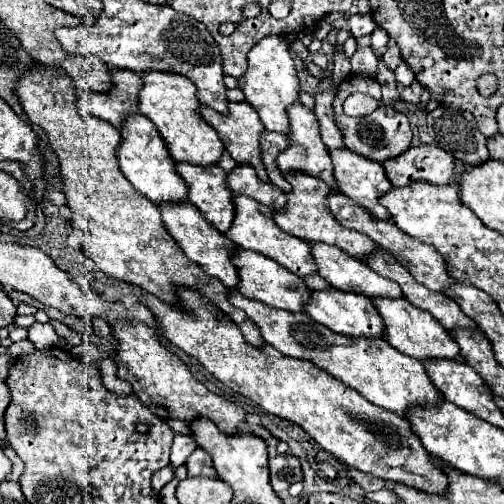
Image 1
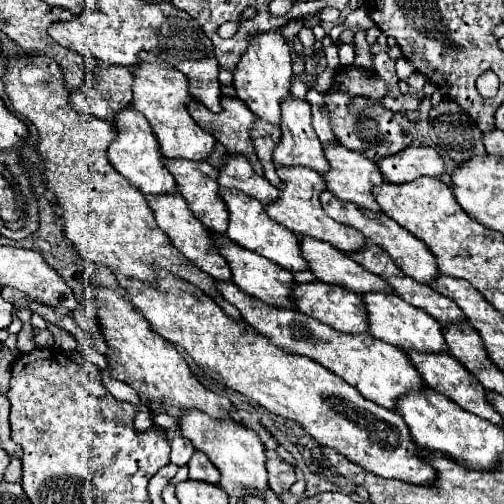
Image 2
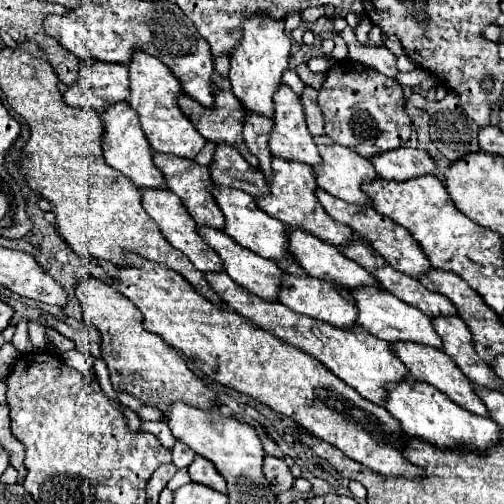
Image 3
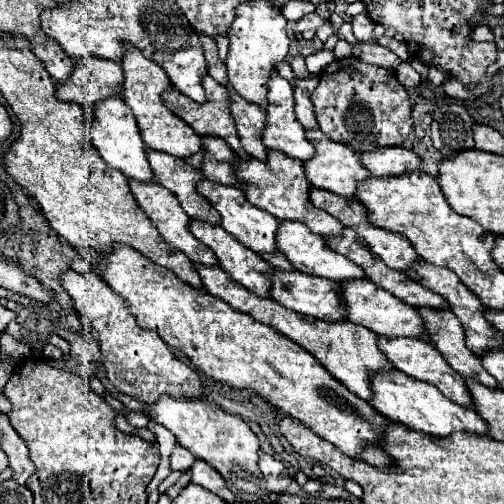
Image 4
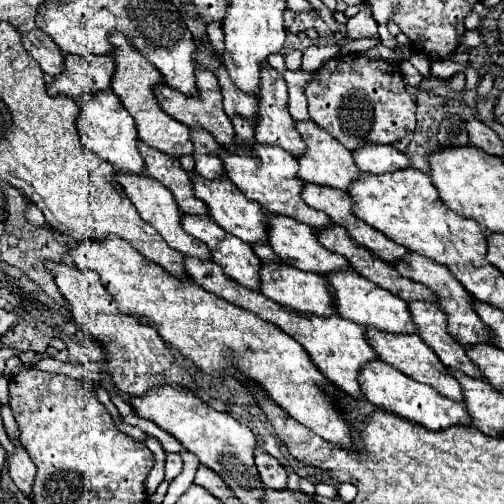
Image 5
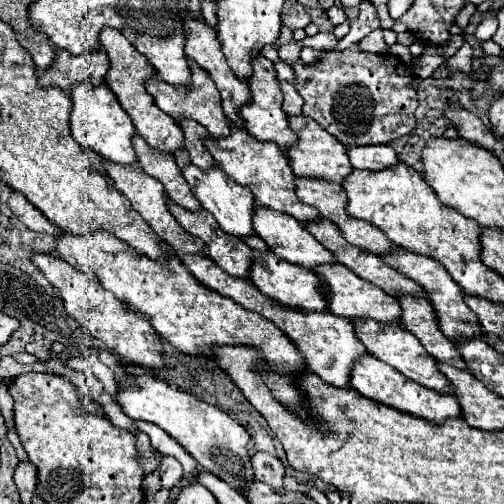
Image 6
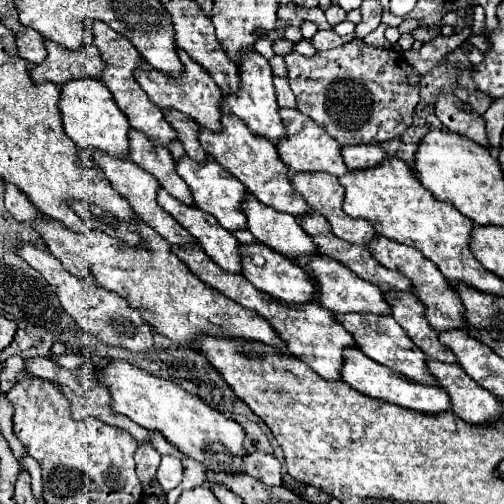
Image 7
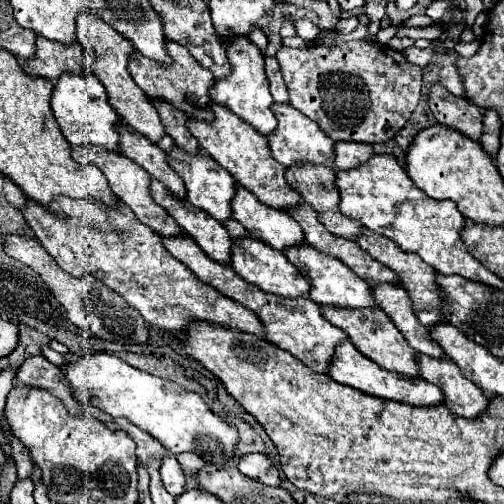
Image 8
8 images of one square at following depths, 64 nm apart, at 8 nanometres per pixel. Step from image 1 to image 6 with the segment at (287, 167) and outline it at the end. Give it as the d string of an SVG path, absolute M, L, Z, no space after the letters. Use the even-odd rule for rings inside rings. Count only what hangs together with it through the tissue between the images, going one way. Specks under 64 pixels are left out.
M256 56L256 60L252 60L252 74L248 76L248 88L250 88L250 102L244 104L238 114L242 116L242 120L246 122L246 130L256 138L256 140L268 140L268 142L276 142L280 148L288 148L296 142L296 134L292 134L290 126L288 126L288 118L282 110L282 90L280 84L276 80L276 72L274 72L274 64L264 58L264 56Z

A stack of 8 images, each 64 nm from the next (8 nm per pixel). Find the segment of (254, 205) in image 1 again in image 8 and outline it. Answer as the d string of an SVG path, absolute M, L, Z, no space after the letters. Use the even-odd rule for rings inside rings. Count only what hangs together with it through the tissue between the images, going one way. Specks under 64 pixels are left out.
M174 146L166 156L168 156L170 168L174 168L178 172L178 176L184 180L184 184L186 184L186 200L190 200L190 204L194 204L196 208L200 208L204 212L210 212L220 222L230 218L230 214L232 214L230 200L236 194L236 180L232 178L232 174L228 170L224 170L220 164L216 164L216 160L212 160L204 152L188 154L178 146Z

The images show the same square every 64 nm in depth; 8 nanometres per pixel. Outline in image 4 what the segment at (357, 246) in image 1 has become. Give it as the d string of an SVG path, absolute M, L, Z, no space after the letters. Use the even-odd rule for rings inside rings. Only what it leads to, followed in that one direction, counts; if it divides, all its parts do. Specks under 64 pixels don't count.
M266 150L266 160L256 160L256 158L248 158L248 160L236 160L234 162L234 176L238 178L238 182L246 184L246 196L248 200L270 212L274 218L278 220L296 220L306 224L314 234L320 236L338 236L342 232L342 224L332 218L328 212L318 210L312 206L312 202L308 200L308 190L310 190L310 182L304 176L304 166L300 160L286 156L280 150Z

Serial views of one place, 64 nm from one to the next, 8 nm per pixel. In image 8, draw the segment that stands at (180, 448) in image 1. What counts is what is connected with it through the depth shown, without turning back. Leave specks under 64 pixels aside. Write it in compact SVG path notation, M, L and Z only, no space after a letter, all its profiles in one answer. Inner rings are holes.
M166 454L164 460L162 460L162 468L160 468L160 474L162 474L162 482L164 482L164 488L174 496L178 498L182 492L184 492L184 486L186 486L186 478L184 478L184 472L176 460L174 454Z

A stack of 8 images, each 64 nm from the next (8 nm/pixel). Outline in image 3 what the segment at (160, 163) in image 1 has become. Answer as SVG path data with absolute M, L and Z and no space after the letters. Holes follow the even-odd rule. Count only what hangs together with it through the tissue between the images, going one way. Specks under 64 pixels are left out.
M116 102L114 106L108 106L108 110L104 110L102 122L104 122L102 152L104 152L106 164L116 168L124 176L128 176L138 188L160 188L160 186L164 186L164 178L152 162L152 148L150 148L142 128L140 128L138 114L126 102Z

